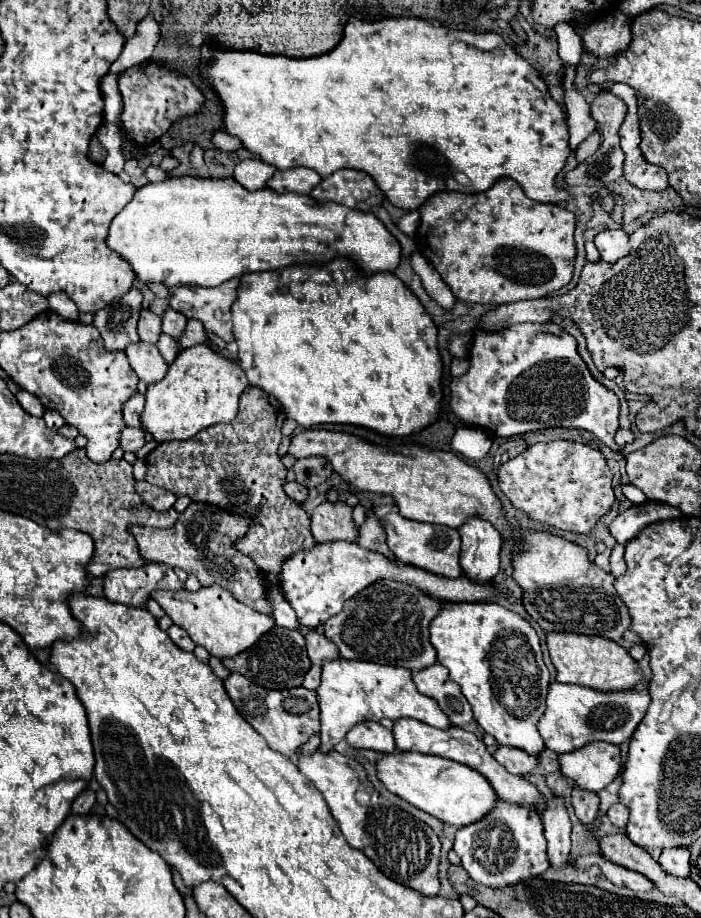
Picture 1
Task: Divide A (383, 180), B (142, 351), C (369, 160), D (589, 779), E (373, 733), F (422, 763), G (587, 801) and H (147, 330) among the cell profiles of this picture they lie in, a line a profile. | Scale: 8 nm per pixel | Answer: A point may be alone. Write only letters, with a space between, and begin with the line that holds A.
A C
B
D
E
F
G
H

